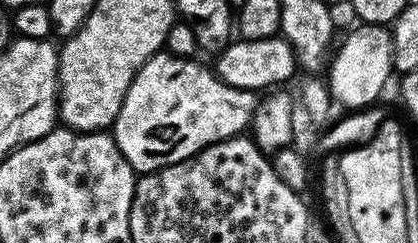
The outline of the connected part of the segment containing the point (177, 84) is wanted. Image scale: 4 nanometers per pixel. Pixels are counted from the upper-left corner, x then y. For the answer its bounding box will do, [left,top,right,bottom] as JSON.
[111,52,259,175]

